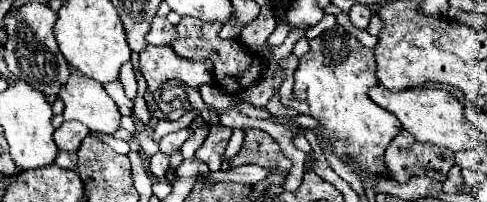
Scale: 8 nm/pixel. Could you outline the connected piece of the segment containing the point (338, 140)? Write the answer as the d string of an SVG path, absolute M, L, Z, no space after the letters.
M334 26L310 42L310 50L300 58L294 76L294 98L306 102L310 116L320 122L320 148L334 152L342 162L356 162L370 174L386 176L384 150L402 126L394 114L380 110L368 98L368 90L378 84L374 50Z

